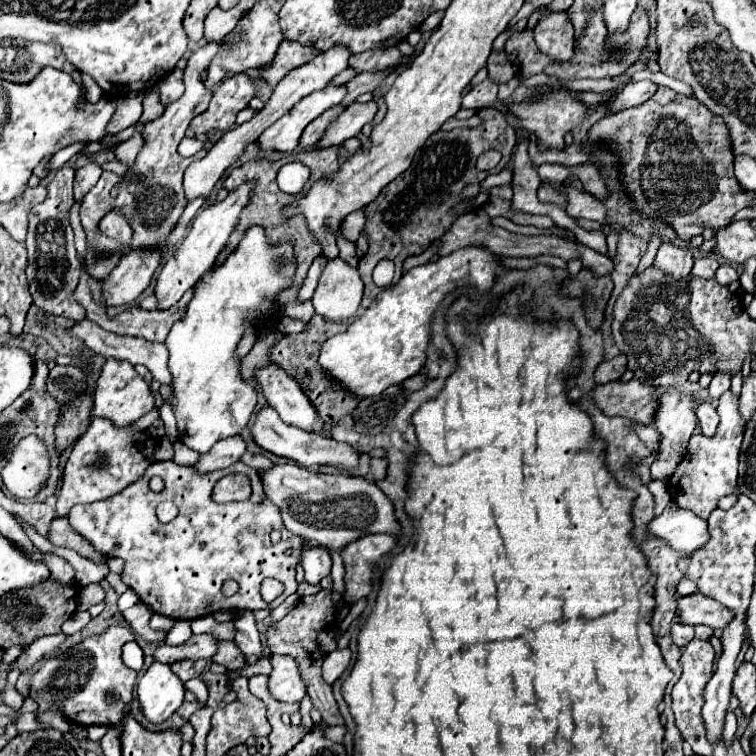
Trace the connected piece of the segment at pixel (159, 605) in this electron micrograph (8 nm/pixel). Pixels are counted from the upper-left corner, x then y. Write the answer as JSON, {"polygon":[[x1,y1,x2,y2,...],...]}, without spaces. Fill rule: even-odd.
{"polygon":[[173,460,155,462,145,470,145,478,127,486,121,494,97,504,75,506,69,512,69,522,97,552,123,558,123,582,133,588,153,612,173,620,195,620,223,608,277,608,297,588,295,564,300,560,301,538,285,530,281,512,265,498,257,470,243,462,233,464,229,470,217,470,205,476,199,476,191,466,177,466],[229,472,247,474,251,478,253,494,245,502,215,504,211,500,211,490,215,482],[155,474,165,480,165,488,159,494,149,490,149,480],[163,500,171,500,179,508,177,518,169,524,161,524,155,516,155,506],[271,530,281,532,283,538,279,544,269,540],[289,548,293,548,293,552,287,556],[227,578,233,578,239,584,237,594,231,598,221,594,221,584],[265,578,275,578,285,586,285,592,271,604,259,596,259,584]]}

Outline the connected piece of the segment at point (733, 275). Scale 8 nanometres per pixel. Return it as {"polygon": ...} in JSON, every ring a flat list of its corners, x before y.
{"polygon":[[723,264,723,266,719,266,719,270,717,270,715,278,717,278,717,282,721,282,723,286,729,286,731,282,739,280,739,274,737,274,737,270,735,270,733,266,729,266,729,264]]}

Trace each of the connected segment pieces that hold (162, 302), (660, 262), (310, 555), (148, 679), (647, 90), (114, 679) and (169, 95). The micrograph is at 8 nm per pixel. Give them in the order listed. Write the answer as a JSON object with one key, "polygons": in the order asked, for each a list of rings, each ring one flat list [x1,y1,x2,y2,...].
{"polygons":[[[245,182,243,186,239,186,233,194,229,194,223,202,207,206,205,210,201,210,193,224,191,230,187,234,187,238,181,242,181,246,177,246,177,250,173,252,173,256,165,262,161,274,157,276,155,282,155,298,157,298,157,310,169,310,173,304,177,304,181,300,181,296,207,272,211,270,211,266,215,264,219,252,223,250,225,242,229,240,229,234,233,232,241,210,245,208,245,204,249,202,251,196,251,182]],[[663,242,653,266,673,278,683,278,691,274,693,266,693,254,687,248,679,248,673,242]],[[313,546,303,550,303,568,305,568,305,582,319,584,331,572,331,556,329,550]],[[153,662,137,684,137,700,151,724,165,722,181,704,185,688,169,666]],[[641,80,641,82,629,82,623,92,617,92,615,98,609,102,609,110,611,112,619,112,619,110,625,110,625,108,631,108,631,106,639,106,643,102,647,102,655,90,659,86,651,80]],[[111,626,97,636,81,640,67,652,47,658,29,680,29,698,37,702,37,712,61,710,69,722,81,726,119,724,137,680,137,672,129,670,121,660,121,648,131,640,135,640,135,634,129,628]],[[175,68,173,72,165,74,165,78,161,78,159,82,159,92,161,92,161,102,163,104,169,104,173,100,177,100,181,94,183,94,183,70]]]}

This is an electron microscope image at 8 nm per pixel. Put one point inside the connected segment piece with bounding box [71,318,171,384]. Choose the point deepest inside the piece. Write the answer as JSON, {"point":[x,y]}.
{"point":[153,355]}

